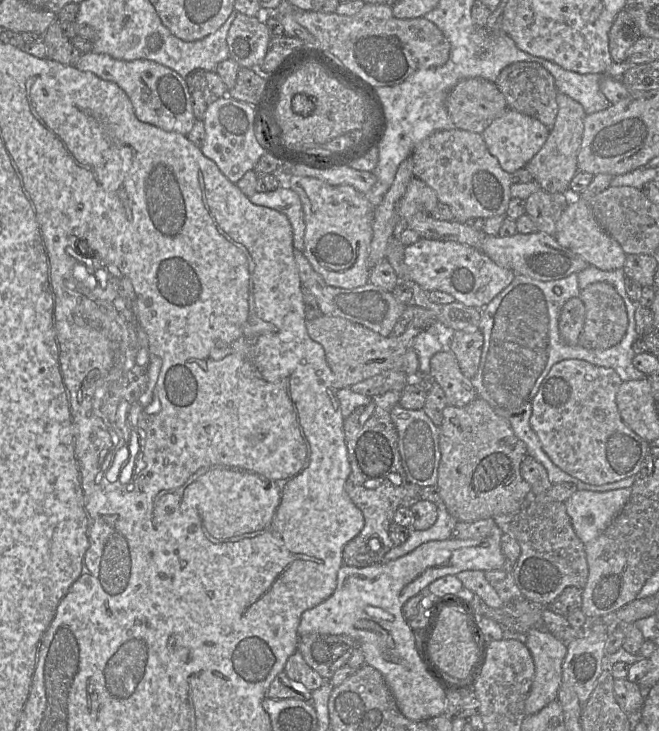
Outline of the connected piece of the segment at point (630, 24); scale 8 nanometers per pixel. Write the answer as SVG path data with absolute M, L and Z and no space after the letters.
M627 9L616 16L609 30L609 50L614 63L626 61L629 48L641 37L637 23Z

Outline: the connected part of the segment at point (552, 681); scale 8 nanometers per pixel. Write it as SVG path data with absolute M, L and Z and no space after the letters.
M531 629L525 645L535 664L535 675L525 701L525 715L532 715L558 697L567 644L546 629Z

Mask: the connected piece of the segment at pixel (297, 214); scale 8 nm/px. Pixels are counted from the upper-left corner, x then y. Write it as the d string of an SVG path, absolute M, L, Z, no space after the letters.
M282 183L274 191L256 192L248 198L255 205L265 206L284 214L292 226L293 247L299 251L304 251L304 212L296 192Z

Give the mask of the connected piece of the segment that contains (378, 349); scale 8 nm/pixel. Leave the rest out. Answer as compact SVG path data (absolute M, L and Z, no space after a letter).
M416 307L412 321L404 333L398 337L384 337L358 323L329 315L321 315L313 320L306 320L306 329L310 338L322 345L326 361L333 372L333 386L338 390L350 387L386 370L402 370L404 355L411 347L411 340L436 321L434 312Z

